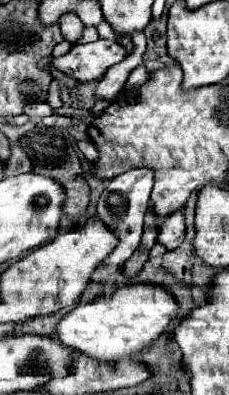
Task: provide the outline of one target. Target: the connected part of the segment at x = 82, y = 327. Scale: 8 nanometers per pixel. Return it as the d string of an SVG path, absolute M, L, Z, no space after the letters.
M128 283L128 285L120 285L110 297L100 295L96 297L92 303L86 305L78 305L74 311L70 311L56 327L56 335L60 337L60 341L80 353L86 353L94 359L100 361L120 361L124 357L136 357L140 355L144 349L152 347L154 341L168 329L170 321L176 319L180 305L176 303L174 295L170 293L170 289L166 285L158 285L158 283Z

